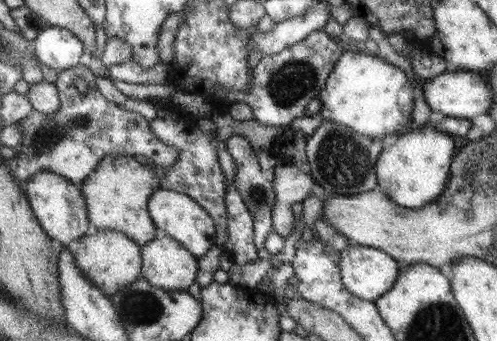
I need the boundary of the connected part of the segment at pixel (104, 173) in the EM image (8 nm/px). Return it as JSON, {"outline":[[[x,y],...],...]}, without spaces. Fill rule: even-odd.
{"outline":[[[132,155],[104,157],[81,188],[87,201],[92,231],[117,230],[141,247],[155,240],[160,233],[150,218],[147,202],[149,196],[159,188],[162,188],[162,181],[157,168],[141,164]]]}

